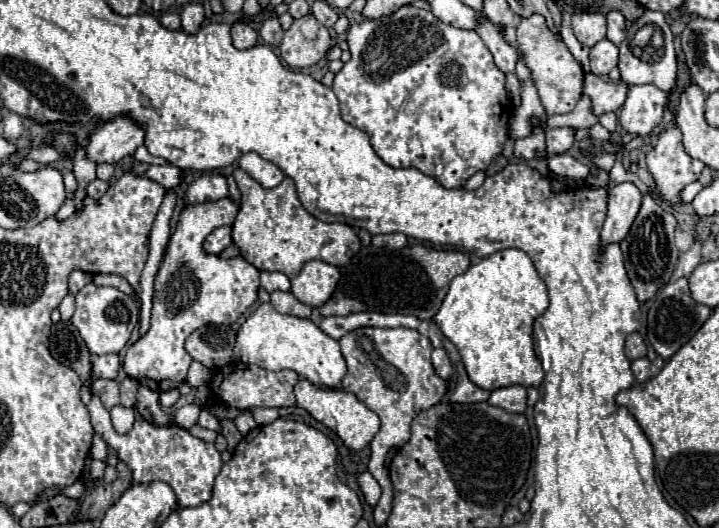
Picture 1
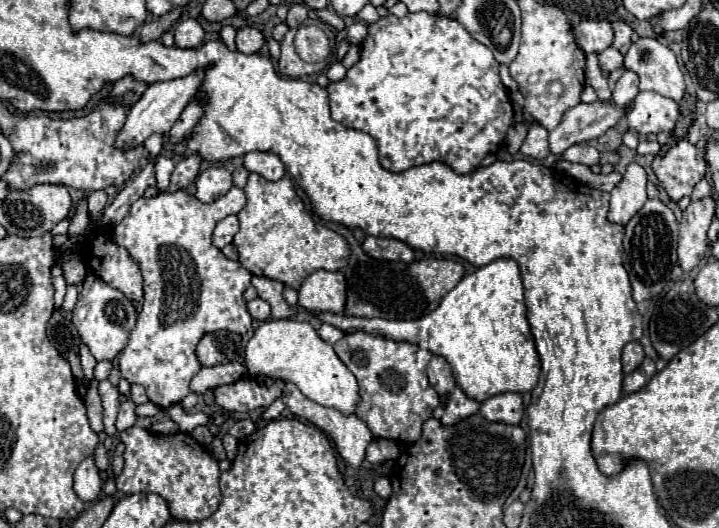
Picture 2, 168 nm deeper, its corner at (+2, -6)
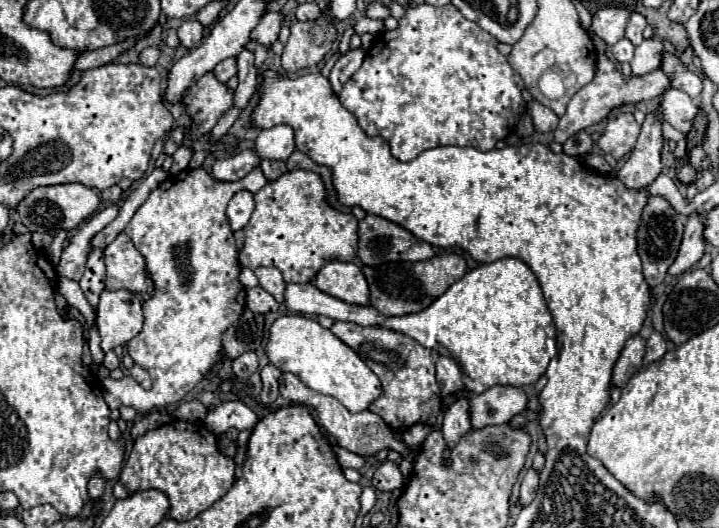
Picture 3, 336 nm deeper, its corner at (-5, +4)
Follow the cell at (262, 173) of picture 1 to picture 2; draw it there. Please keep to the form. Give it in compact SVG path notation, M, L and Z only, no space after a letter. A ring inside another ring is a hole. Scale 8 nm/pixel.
M254 151L244 155L244 167L252 173L260 173L268 181L278 181L286 175L284 163L272 151Z

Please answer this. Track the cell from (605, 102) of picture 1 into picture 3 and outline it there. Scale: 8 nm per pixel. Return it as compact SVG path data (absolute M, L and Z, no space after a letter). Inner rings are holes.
M657 37L645 39L639 47L635 47L635 55L631 59L631 75L643 77L659 67L659 53L663 51L663 41Z

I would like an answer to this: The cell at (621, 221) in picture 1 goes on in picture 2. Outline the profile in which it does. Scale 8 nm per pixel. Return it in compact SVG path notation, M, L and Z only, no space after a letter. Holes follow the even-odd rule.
M630 163L622 181L610 191L610 213L608 219L612 223L626 225L644 205L646 201L646 181L648 175L644 167L638 163Z

